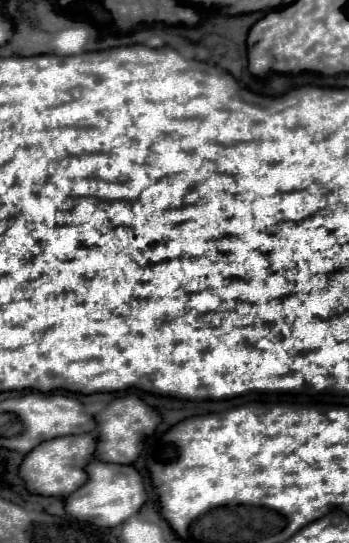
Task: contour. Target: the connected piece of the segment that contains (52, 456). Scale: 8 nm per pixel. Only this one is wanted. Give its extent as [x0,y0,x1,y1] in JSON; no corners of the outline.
[19,434,95,496]

